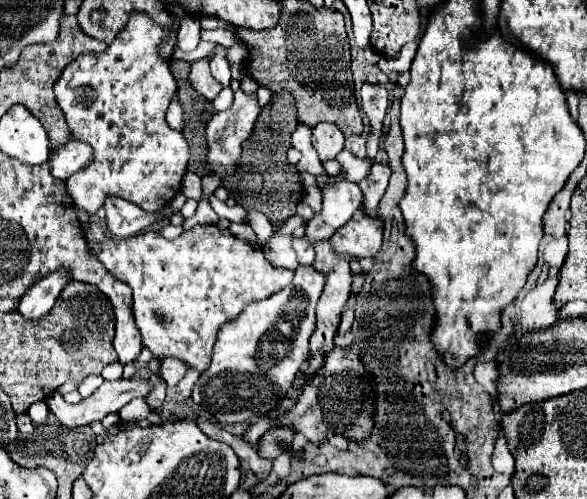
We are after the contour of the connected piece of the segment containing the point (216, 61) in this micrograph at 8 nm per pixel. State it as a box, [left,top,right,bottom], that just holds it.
[210,52,232,88]

